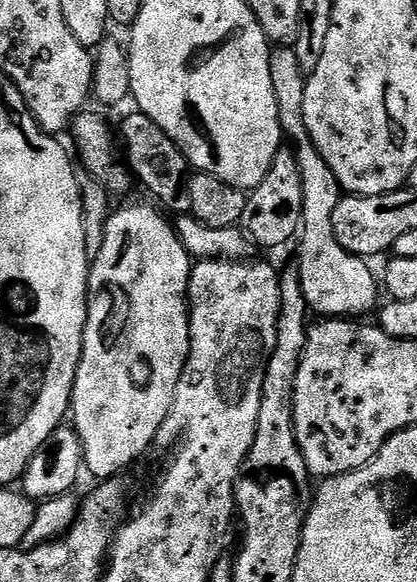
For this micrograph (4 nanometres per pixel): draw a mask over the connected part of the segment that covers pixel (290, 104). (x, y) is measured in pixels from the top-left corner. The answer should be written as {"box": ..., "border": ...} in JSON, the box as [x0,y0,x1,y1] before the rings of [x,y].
{"box":[271,47,379,319],"border":[[[281,47],[271,59],[271,81],[275,83],[275,99],[279,107],[281,132],[289,137],[292,148],[297,154],[299,171],[303,179],[303,201],[299,230],[301,239],[301,286],[310,310],[325,319],[353,319],[357,313],[365,313],[373,304],[376,306],[379,281],[373,278],[369,270],[370,262],[363,257],[356,257],[339,243],[333,230],[335,207],[339,207],[343,190],[335,171],[327,167],[327,159],[319,155],[315,143],[309,137],[307,123],[303,119],[303,95],[307,70],[301,66],[292,48]]]}

